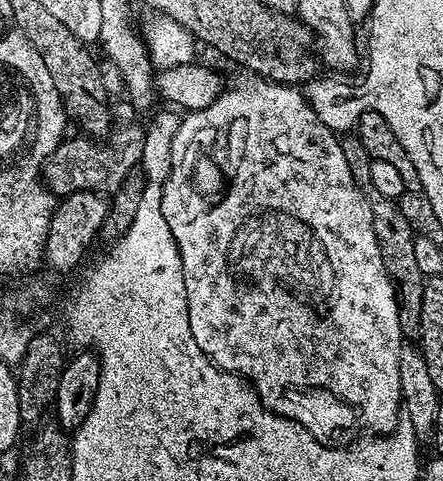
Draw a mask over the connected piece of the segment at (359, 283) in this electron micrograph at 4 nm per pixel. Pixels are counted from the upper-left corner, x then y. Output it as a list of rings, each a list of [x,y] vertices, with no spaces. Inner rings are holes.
[[[259,84],[263,85],[226,88],[207,107],[186,112],[181,117],[179,131],[173,134],[174,158],[189,158],[182,165],[181,162],[174,164],[169,172],[169,177],[165,180],[161,210],[163,219],[167,219],[167,227],[171,227],[171,235],[183,263],[191,335],[195,335],[195,343],[199,343],[213,364],[223,371],[244,377],[270,413],[278,413],[280,417],[299,423],[311,431],[313,437],[330,439],[329,437],[337,437],[340,433],[349,433],[357,428],[365,429],[361,431],[373,435],[388,435],[397,425],[401,405],[399,351],[403,338],[395,291],[383,267],[383,255],[379,255],[379,243],[375,239],[369,205],[351,175],[351,167],[347,167],[347,159],[343,159],[338,134],[319,120],[304,96],[286,84]]]

